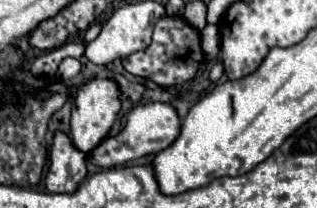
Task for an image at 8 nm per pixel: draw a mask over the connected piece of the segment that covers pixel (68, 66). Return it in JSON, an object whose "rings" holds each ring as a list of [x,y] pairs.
{"rings":[[[65,58],[59,65],[57,75],[64,80],[71,79],[76,76],[81,69],[81,63],[75,58]]]}

